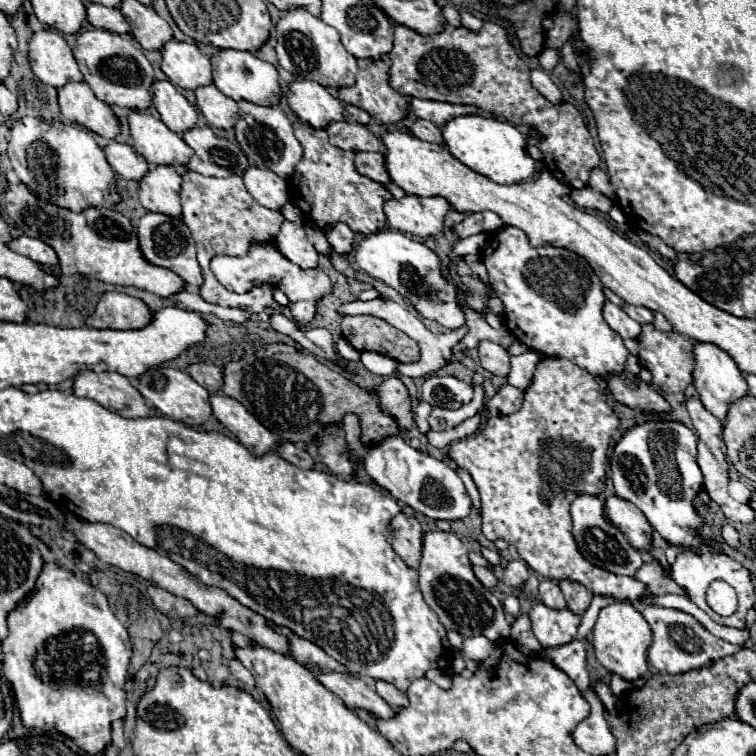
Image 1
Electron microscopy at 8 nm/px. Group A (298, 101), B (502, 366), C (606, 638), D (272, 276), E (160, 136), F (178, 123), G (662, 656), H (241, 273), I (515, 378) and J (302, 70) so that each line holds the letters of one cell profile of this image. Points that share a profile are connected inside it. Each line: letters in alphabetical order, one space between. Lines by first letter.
A
B
C
D H
E
F
G
I
J

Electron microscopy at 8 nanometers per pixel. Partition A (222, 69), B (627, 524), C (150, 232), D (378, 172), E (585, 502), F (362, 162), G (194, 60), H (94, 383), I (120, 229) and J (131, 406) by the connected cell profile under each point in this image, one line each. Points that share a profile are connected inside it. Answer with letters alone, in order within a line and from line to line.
A
B
C
D F
E
G
H J
I

